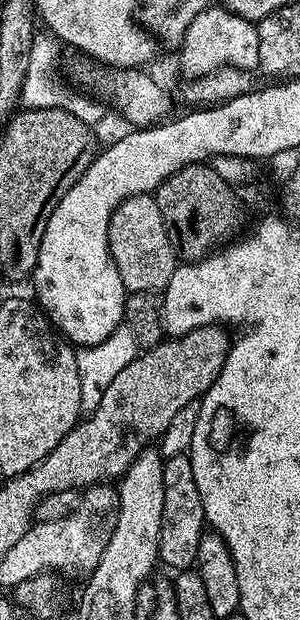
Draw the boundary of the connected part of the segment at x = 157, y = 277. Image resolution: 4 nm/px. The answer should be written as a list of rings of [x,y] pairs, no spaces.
[[[135,192],[112,212],[108,224],[108,248],[127,291],[136,294],[165,291],[176,265],[176,251],[168,240],[164,216],[160,216],[160,208],[149,193]]]

